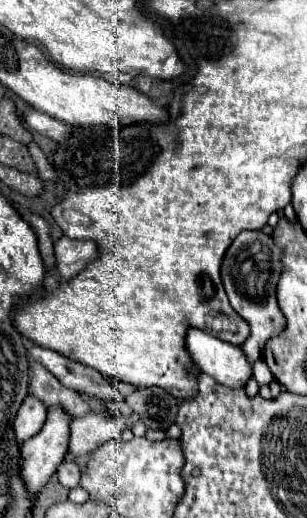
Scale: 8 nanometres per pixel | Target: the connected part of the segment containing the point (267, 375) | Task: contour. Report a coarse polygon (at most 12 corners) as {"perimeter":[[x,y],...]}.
{"perimeter":[[264,360],[254,364],[254,378],[258,386],[274,380]]}

